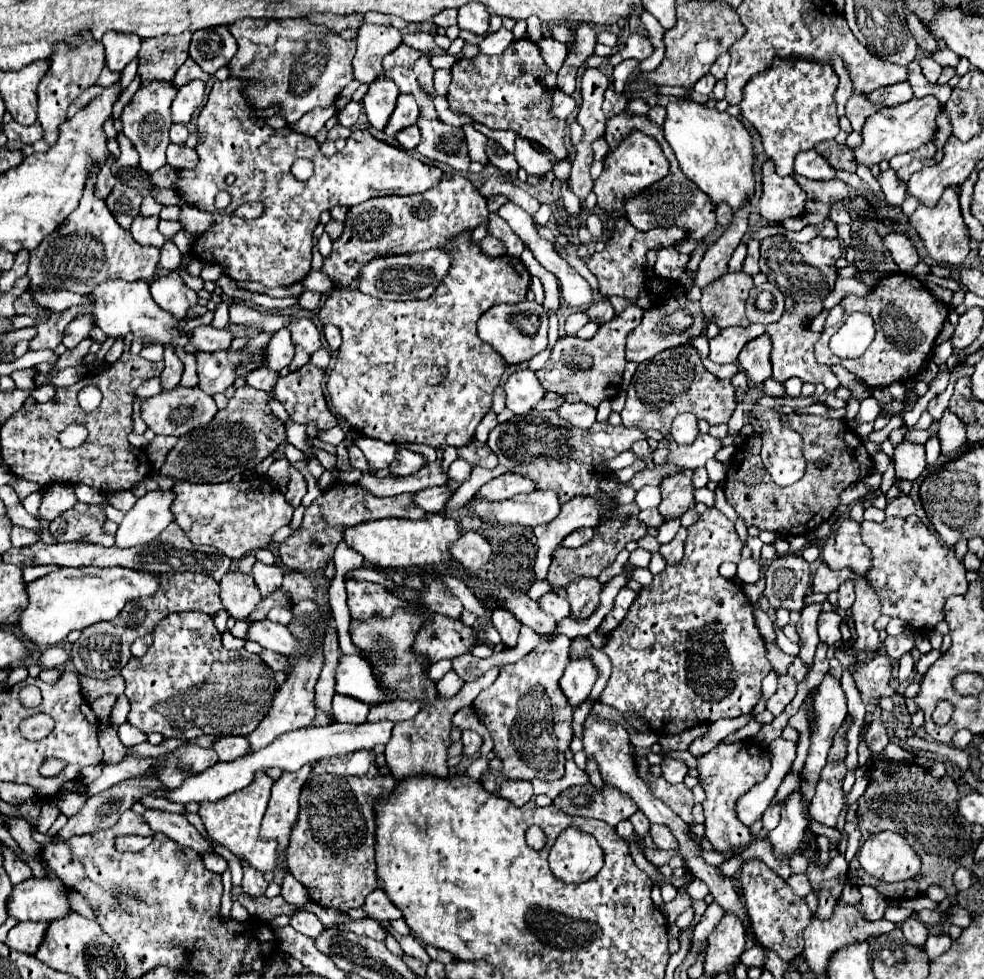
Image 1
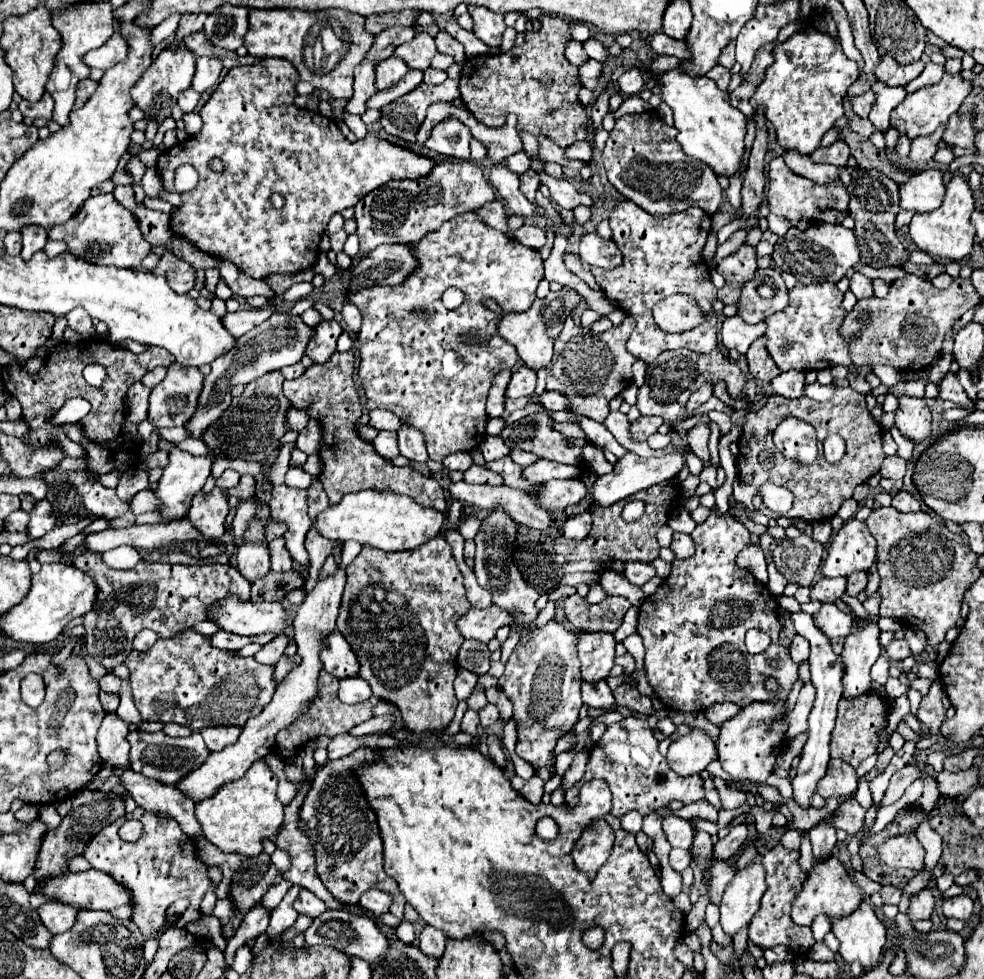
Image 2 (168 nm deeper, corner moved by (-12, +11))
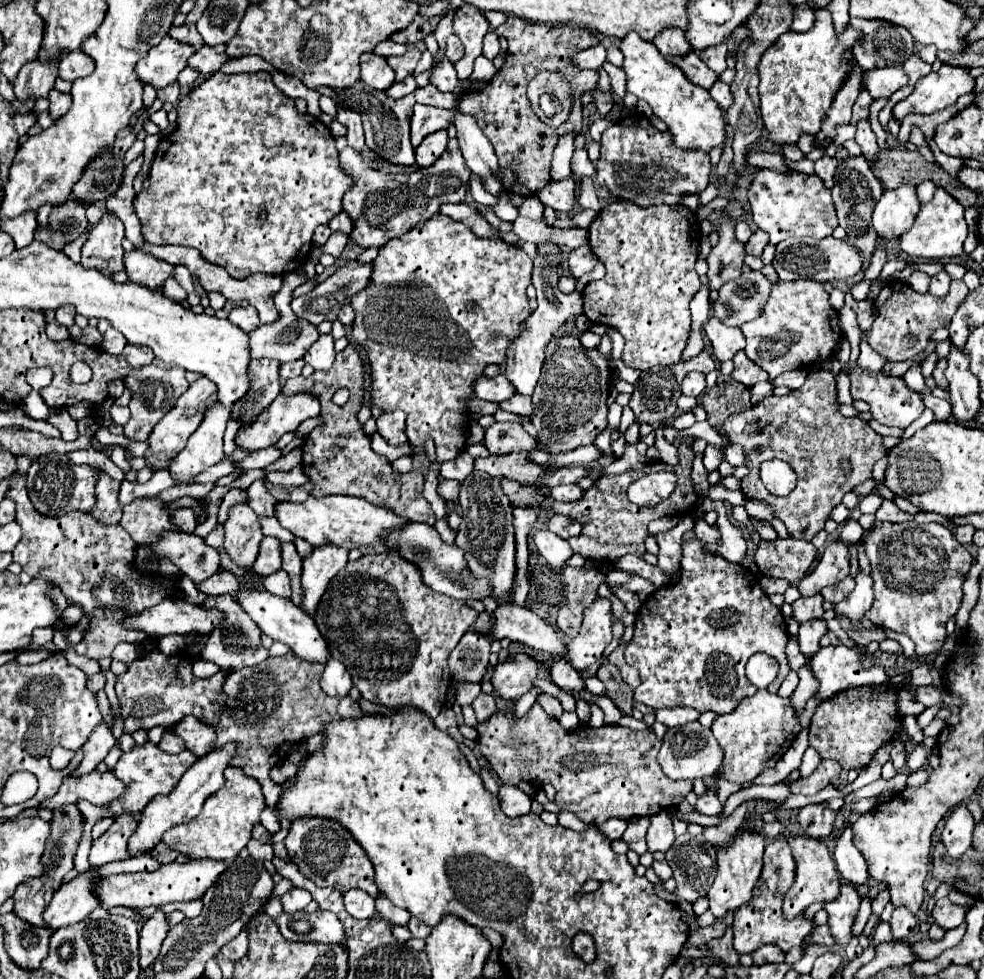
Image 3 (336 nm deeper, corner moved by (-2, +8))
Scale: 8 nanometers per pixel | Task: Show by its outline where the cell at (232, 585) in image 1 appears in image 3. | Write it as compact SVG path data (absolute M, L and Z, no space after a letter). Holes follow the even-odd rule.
M246 503L236 505L228 513L224 529L226 529L226 539L224 539L226 553L240 569L250 573L254 567L254 559L258 557L260 541L264 537L256 513Z

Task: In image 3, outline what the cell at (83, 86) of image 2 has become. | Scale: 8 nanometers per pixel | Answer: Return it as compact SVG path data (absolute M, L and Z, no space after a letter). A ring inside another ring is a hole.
M52 89L50 95L48 95L48 101L50 101L50 115L52 119L58 119L62 115L66 115L66 111L70 109L70 103L72 103L72 95L70 93L62 93L58 89Z

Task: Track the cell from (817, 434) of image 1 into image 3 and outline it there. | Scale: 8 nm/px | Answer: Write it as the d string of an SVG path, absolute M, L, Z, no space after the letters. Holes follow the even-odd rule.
M824 369L808 373L806 383L786 397L772 395L750 407L750 411L730 415L722 427L730 443L744 449L744 465L750 469L742 479L742 493L746 499L756 499L774 507L776 519L786 525L790 537L806 541L824 529L830 511L842 501L844 493L852 491L858 483L872 479L874 463L886 453L882 435L878 435L864 419L848 419L840 413L836 379ZM766 459L782 459L792 465L798 483L790 495L776 497L764 489L760 463ZM844 459L850 463L848 473L842 469Z

